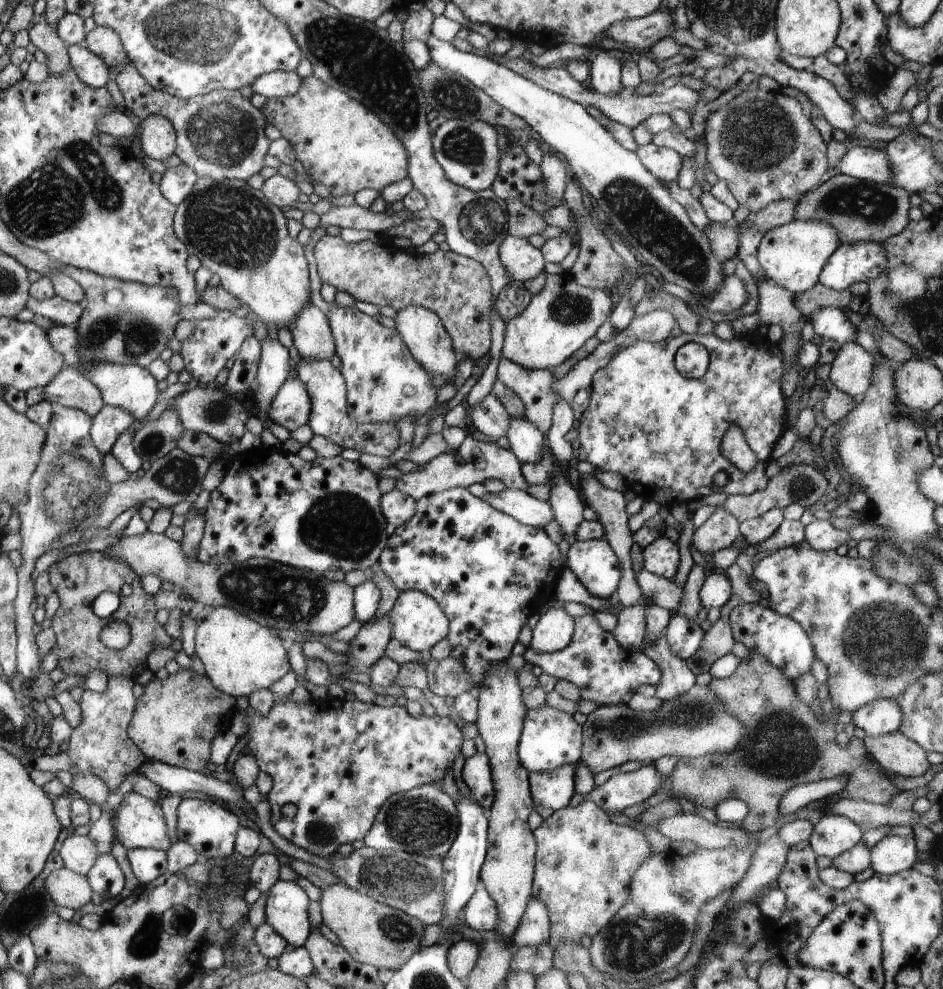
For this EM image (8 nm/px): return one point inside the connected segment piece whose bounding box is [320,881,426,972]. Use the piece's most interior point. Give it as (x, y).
(372, 933)

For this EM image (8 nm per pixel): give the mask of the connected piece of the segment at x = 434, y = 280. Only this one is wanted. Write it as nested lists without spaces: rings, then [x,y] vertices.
[[[322,236],[316,246],[314,246],[314,258],[316,262],[317,274],[322,280],[322,283],[329,284],[336,288],[337,292],[344,292],[350,294],[356,301],[362,301],[366,303],[372,303],[378,307],[390,306],[396,311],[404,310],[411,305],[417,305],[418,307],[423,307],[431,312],[434,312],[443,322],[444,328],[452,336],[452,344],[455,345],[456,352],[461,355],[461,357],[470,358],[472,361],[477,362],[482,354],[486,354],[490,350],[490,322],[492,322],[492,314],[496,312],[495,299],[494,299],[494,289],[490,290],[490,274],[486,274],[487,270],[484,270],[484,266],[480,264],[479,261],[473,260],[472,258],[460,256],[458,253],[454,253],[449,250],[448,252],[443,252],[438,249],[434,254],[424,254],[418,255],[415,253],[414,249],[398,249],[393,247],[391,244],[374,244],[374,242],[363,241],[356,244],[350,244],[349,242],[344,242],[341,237]]]

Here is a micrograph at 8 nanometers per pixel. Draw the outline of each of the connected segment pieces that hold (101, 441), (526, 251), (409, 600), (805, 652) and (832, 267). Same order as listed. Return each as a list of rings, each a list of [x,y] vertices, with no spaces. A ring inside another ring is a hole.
[[[105,405],[96,416],[92,417],[89,434],[96,449],[104,456],[110,453],[118,436],[129,429],[134,429],[138,421],[128,414],[128,410]]]
[[[507,235],[504,242],[500,244],[500,260],[503,261],[504,268],[508,270],[510,281],[526,282],[536,278],[540,272],[545,270],[546,258],[542,258],[540,250],[534,248],[527,239],[516,238],[516,236]]]
[[[408,590],[400,593],[390,614],[392,624],[392,639],[402,645],[402,650],[411,650],[421,654],[428,654],[440,640],[450,635],[450,618],[443,612],[442,606],[434,597],[419,590]]]
[[[756,600],[737,605],[727,613],[733,640],[768,658],[768,662],[780,668],[788,680],[795,682],[804,674],[811,672],[812,664],[816,660],[815,648],[808,633],[804,632],[803,626],[798,622],[791,620],[790,617],[781,616],[769,607],[763,608]]]
[[[878,242],[843,244],[823,269],[819,283],[844,291],[857,282],[868,282],[886,272],[886,250]]]

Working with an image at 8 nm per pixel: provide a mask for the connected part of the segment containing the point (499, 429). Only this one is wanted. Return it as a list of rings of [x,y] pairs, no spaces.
[[[491,393],[478,406],[471,408],[471,411],[472,424],[482,434],[497,439],[508,434],[510,416]]]

